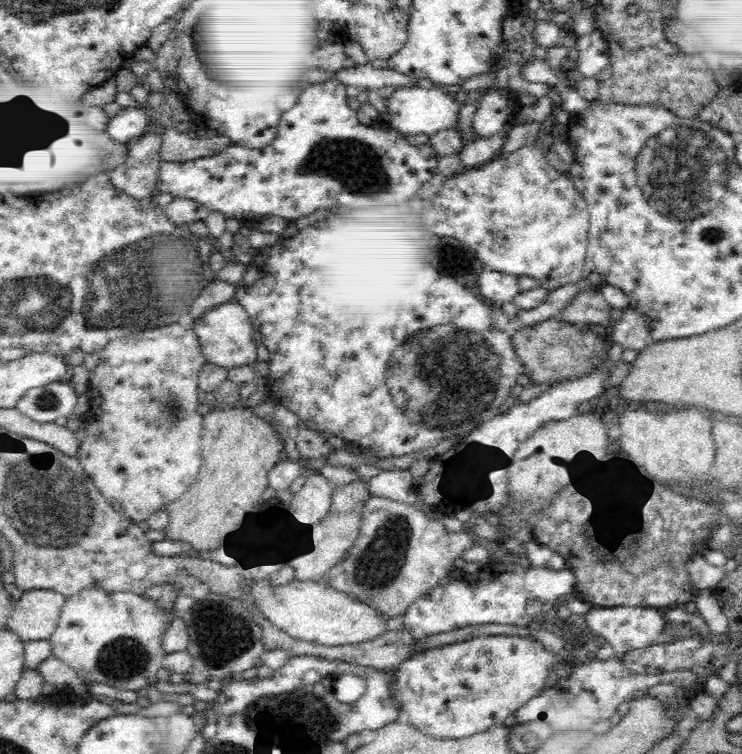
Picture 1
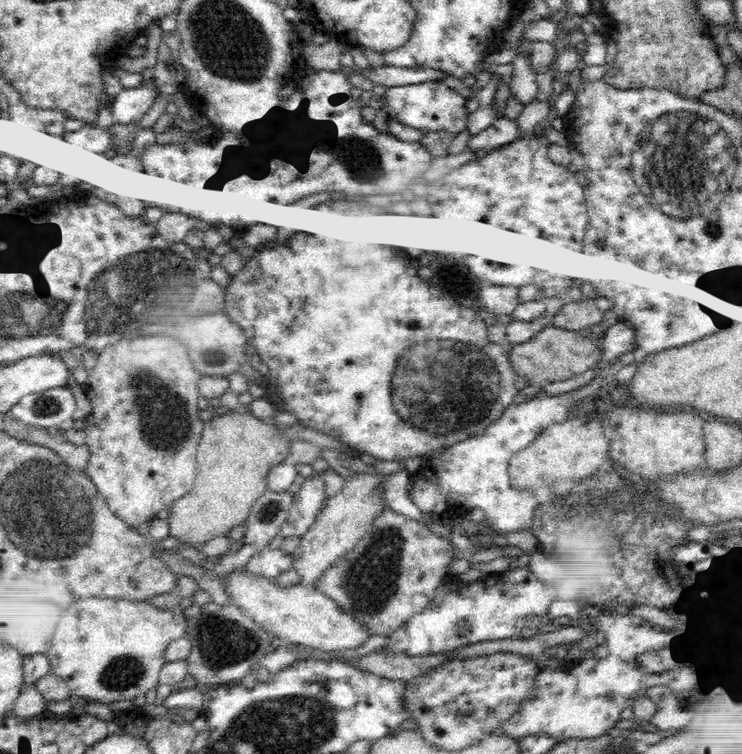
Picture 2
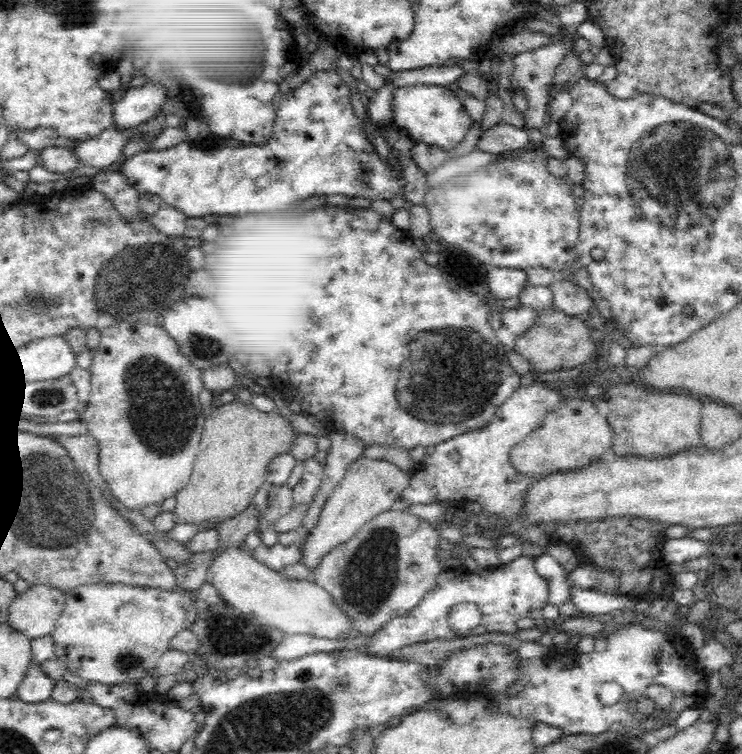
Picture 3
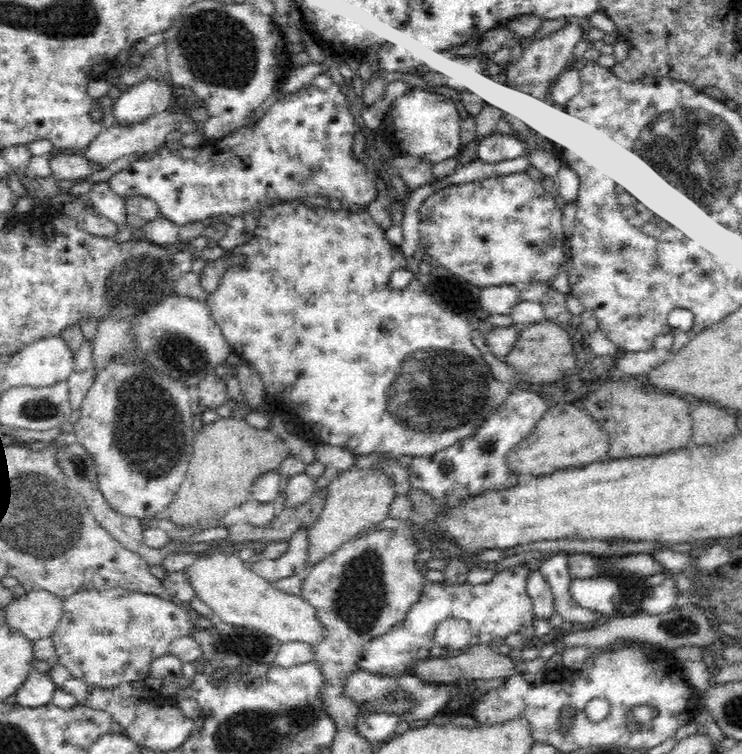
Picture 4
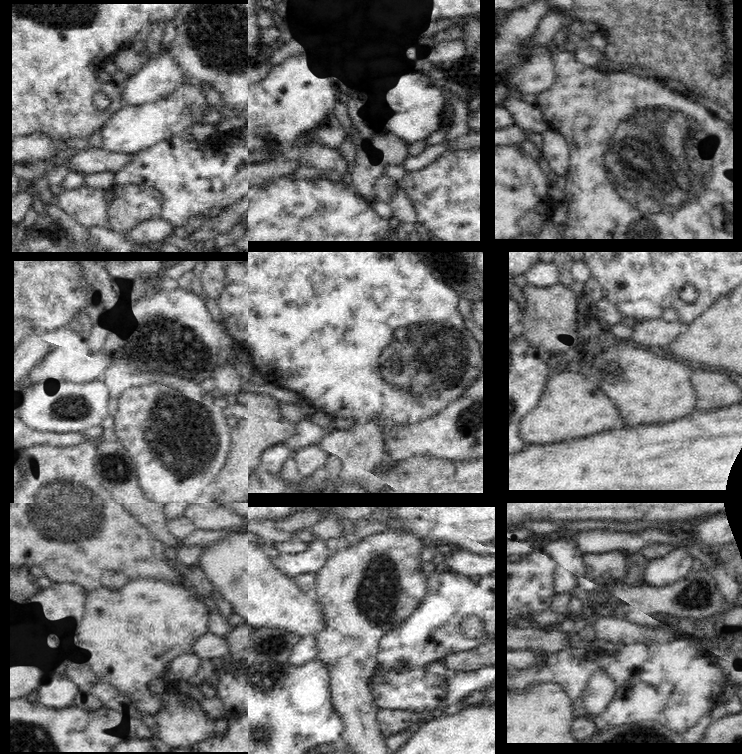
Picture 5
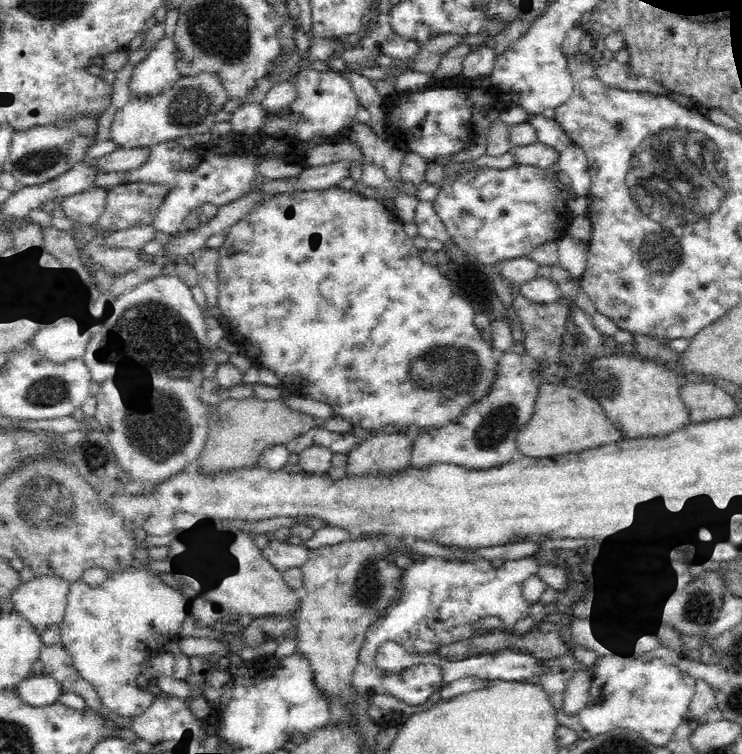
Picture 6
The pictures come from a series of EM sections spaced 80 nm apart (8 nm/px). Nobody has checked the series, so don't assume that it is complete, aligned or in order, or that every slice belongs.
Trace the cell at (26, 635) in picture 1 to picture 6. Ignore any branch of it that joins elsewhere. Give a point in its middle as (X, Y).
(42, 602)

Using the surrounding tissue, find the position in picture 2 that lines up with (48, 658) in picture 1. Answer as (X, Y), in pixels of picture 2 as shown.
(44, 675)

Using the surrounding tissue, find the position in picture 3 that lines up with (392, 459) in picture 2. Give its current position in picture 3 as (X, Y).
(393, 453)

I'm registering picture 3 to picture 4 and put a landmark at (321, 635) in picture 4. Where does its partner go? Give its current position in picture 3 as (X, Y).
(328, 623)

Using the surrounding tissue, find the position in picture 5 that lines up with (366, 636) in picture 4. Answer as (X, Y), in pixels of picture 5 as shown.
(385, 630)

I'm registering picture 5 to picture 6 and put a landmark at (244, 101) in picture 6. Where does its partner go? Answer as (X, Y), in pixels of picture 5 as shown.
(245, 100)

